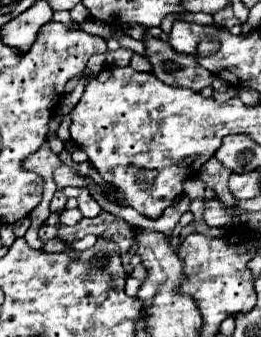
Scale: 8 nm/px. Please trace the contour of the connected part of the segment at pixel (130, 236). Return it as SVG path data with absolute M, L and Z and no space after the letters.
M103 212L99 218L83 218L79 224L75 226L61 226L59 232L59 240L79 240L87 234L95 234L95 236L105 236L109 240L115 240L121 246L121 256L123 256L123 264L129 266L131 256L137 252L137 226L127 224L123 218L117 218L109 212Z

